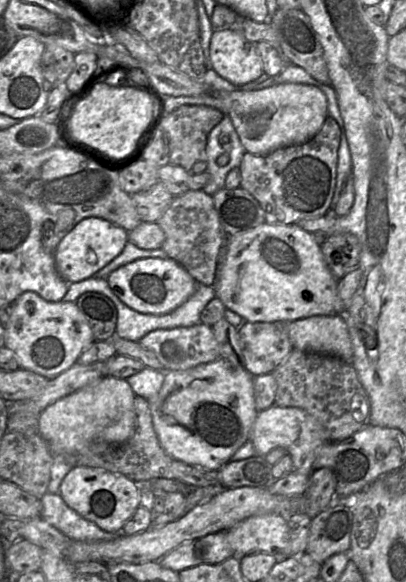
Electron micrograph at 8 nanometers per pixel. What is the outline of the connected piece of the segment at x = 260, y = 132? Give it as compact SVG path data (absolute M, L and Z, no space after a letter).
M283 83L253 91L211 93L221 99L245 150L267 155L277 149L311 140L328 117L327 99L316 86Z

